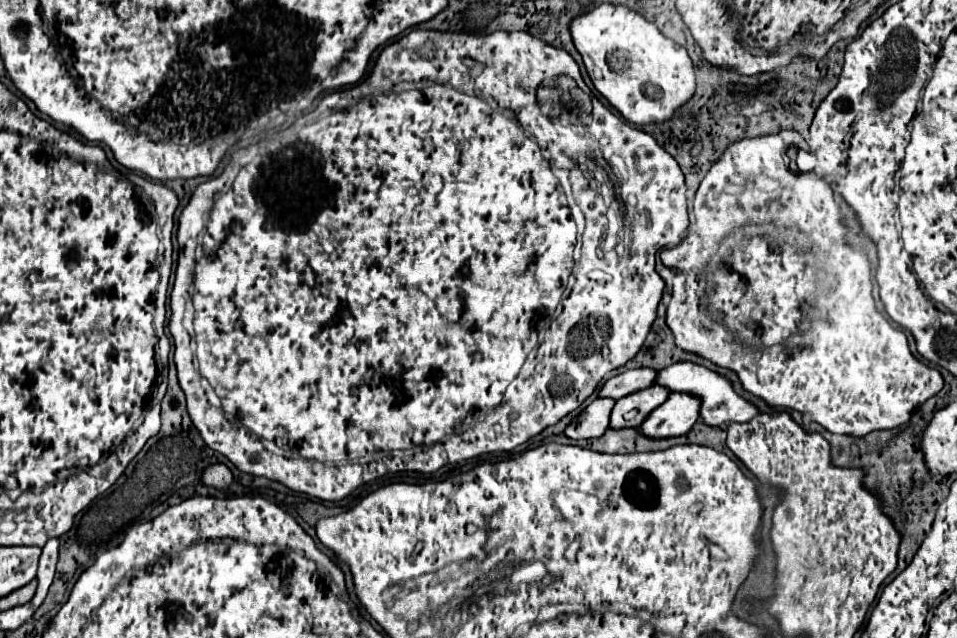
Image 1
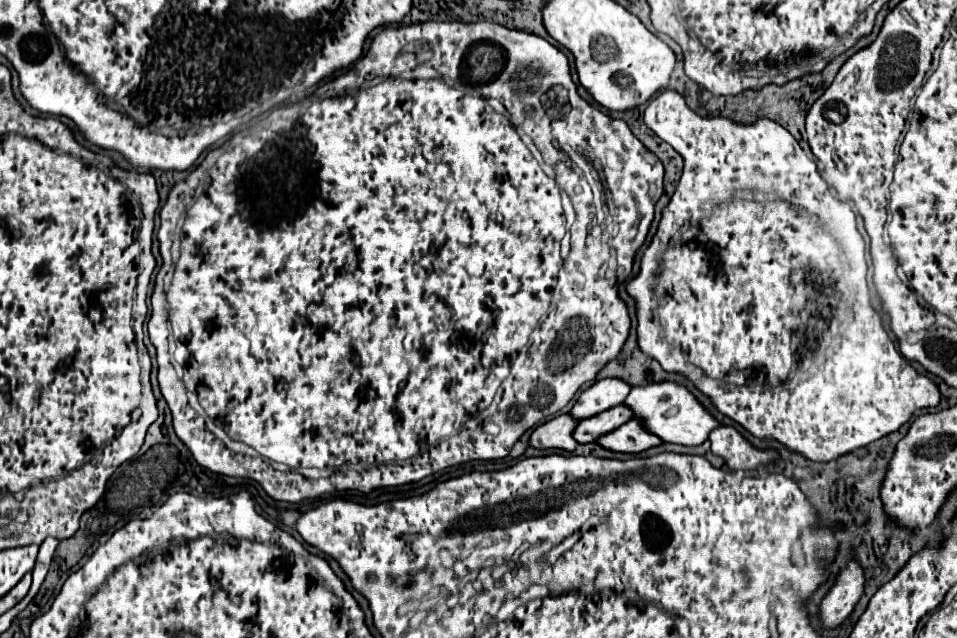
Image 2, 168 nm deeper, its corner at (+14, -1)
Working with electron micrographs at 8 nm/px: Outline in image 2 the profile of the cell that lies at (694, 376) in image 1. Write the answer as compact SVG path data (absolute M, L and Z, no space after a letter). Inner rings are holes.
M660 382L656 386L636 386L630 390L624 406L632 410L634 418L640 418L646 432L658 436L662 442L700 446L708 434L718 426L718 422L702 408L702 404L684 388L674 382Z

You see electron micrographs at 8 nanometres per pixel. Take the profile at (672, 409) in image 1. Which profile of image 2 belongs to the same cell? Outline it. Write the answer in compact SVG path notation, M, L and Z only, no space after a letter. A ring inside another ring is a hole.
M630 420L630 422L622 424L618 430L600 436L596 440L596 444L606 450L612 450L612 452L640 454L662 442L656 442L656 438L652 438L652 434L644 434L644 430L640 430L640 426L636 426L636 422Z

